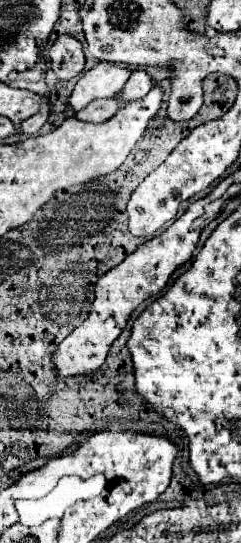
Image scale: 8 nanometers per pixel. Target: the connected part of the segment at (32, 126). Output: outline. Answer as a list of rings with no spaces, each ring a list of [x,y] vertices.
[[[37,113],[37,115],[33,115],[33,117],[29,117],[29,119],[25,119],[19,127],[19,133],[27,133],[27,135],[35,135],[41,127],[43,127],[43,123],[47,121],[47,117],[49,117],[49,113]]]

